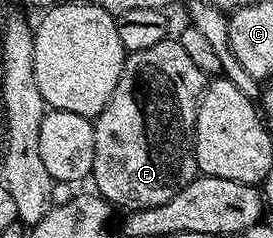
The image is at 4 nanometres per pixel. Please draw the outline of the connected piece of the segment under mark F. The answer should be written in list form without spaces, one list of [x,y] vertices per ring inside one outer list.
[[[168,39],[153,47],[145,47],[145,51],[127,53],[123,62],[123,70],[117,79],[117,87],[113,91],[109,103],[93,121],[95,138],[93,139],[93,167],[91,168],[90,180],[95,181],[94,192],[103,200],[110,201],[112,206],[127,205],[128,210],[148,209],[149,207],[157,207],[161,203],[169,203],[169,199],[173,199],[173,195],[177,195],[177,191],[188,185],[199,173],[199,164],[195,158],[195,120],[204,92],[205,74],[197,67],[197,63],[193,63],[193,59],[189,59],[185,47],[181,47],[178,39]]]

